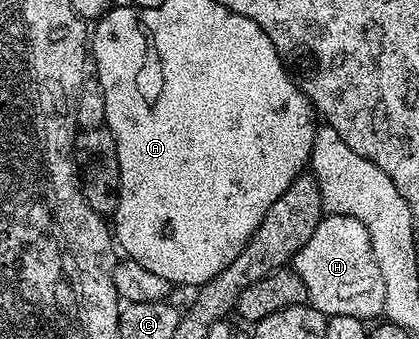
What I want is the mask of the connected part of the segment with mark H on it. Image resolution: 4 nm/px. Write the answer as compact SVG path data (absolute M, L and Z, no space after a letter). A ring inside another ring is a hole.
M332 213L324 216L320 221L317 231L301 251L297 251L293 262L295 274L305 283L308 302L317 311L321 311L324 317L336 317L337 315L353 315L370 319L380 316L385 307L385 279L381 279L381 267L377 267L377 259L373 255L373 247L369 239L369 231L357 219Z

